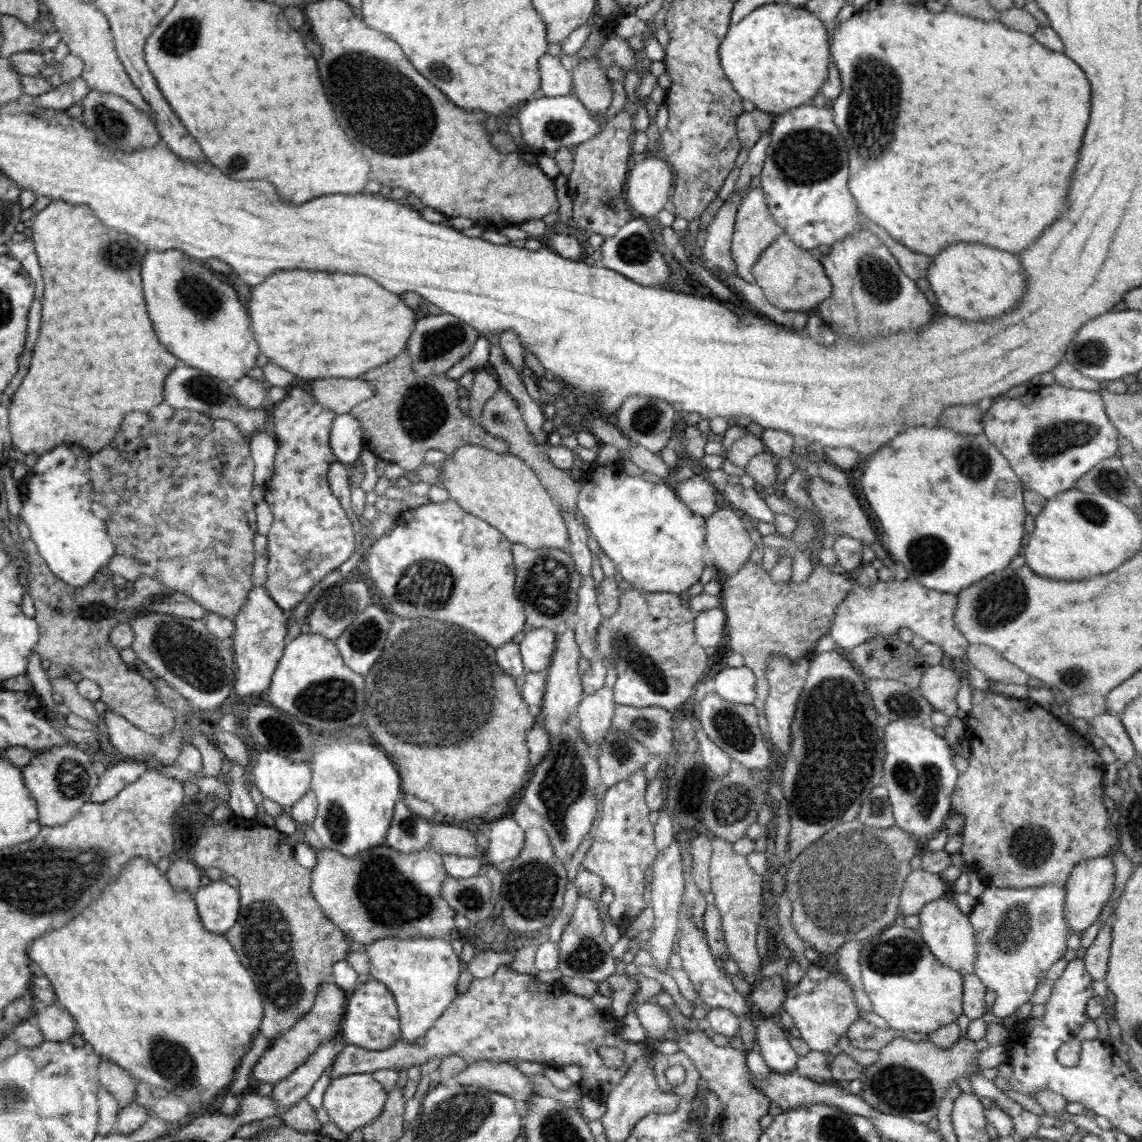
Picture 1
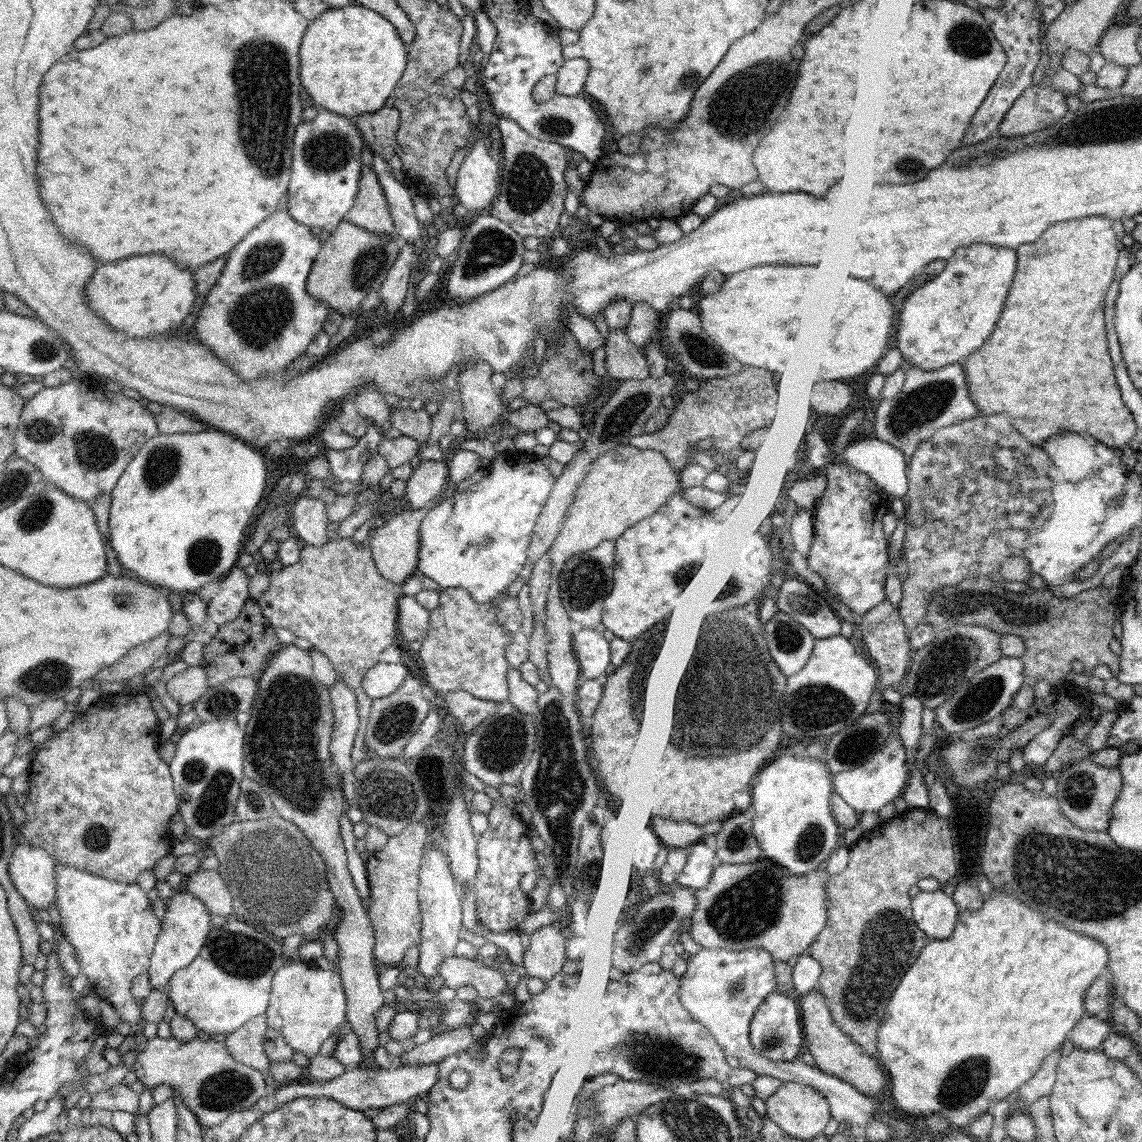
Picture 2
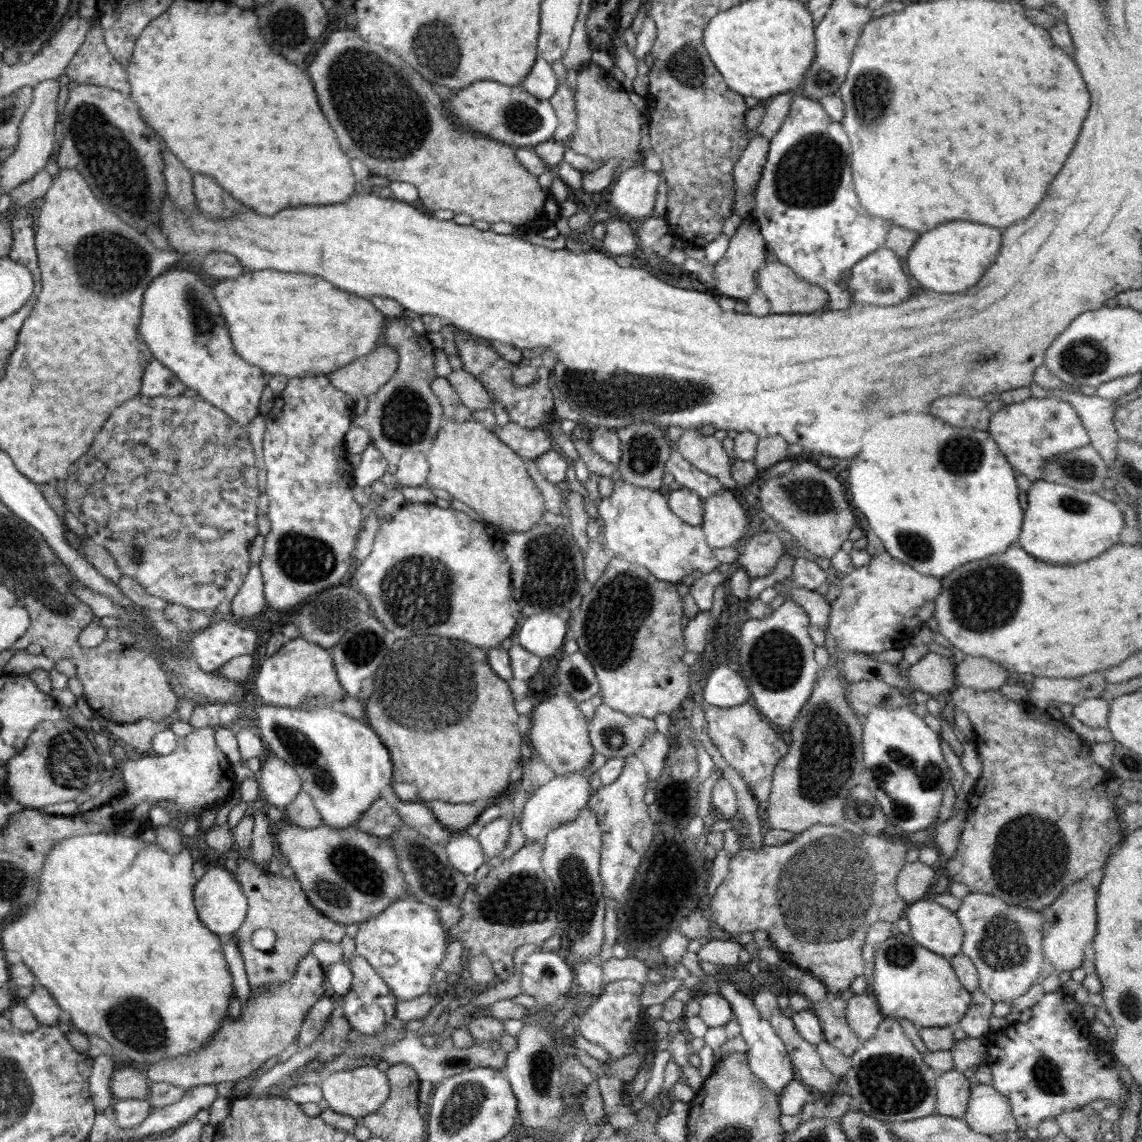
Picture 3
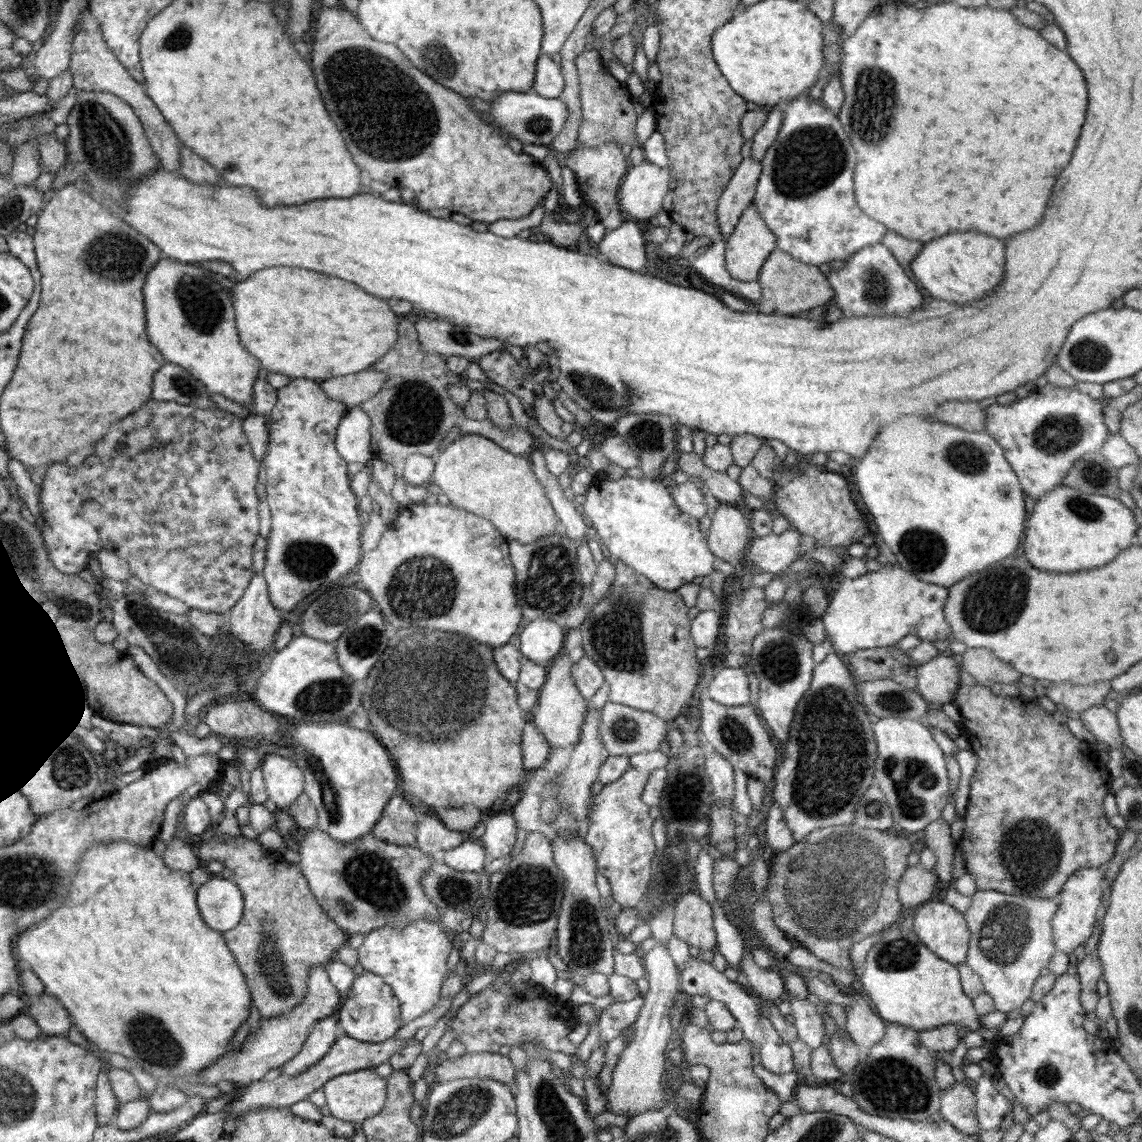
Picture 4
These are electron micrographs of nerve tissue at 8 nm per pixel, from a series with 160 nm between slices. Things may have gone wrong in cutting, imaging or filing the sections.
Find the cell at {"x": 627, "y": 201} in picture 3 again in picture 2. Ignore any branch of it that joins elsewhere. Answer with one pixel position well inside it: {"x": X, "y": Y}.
{"x": 475, "y": 188}

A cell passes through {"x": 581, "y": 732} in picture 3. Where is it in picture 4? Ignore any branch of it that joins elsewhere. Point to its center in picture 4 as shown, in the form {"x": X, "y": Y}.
{"x": 560, "y": 711}

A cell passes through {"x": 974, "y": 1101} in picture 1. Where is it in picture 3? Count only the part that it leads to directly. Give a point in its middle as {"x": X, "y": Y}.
{"x": 953, "y": 1091}

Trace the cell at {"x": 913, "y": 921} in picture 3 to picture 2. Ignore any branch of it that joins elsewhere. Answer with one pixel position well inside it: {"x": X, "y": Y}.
{"x": 184, "y": 928}

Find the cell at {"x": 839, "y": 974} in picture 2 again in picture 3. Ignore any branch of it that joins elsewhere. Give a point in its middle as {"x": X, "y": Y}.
{"x": 279, "y": 904}

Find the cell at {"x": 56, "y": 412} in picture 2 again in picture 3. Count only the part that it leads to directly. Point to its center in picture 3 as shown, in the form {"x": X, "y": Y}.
{"x": 1031, "y": 433}

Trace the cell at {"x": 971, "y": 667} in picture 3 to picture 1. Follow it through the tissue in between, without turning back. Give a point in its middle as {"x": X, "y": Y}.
{"x": 990, "y": 662}

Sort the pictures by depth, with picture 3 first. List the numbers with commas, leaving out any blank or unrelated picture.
3, 4, 1, 2

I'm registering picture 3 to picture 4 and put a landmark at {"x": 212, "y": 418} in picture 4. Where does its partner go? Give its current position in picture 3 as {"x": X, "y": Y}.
{"x": 212, "y": 418}

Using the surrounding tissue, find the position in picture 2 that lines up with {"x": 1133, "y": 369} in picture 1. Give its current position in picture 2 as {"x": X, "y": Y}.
{"x": 5, "y": 368}

